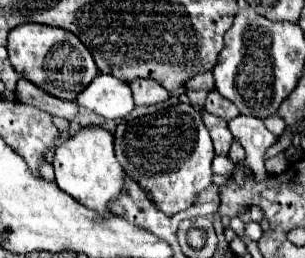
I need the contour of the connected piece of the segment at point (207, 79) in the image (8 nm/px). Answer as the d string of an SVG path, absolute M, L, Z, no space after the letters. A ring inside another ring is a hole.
M207 71L207 73L199 73L195 77L191 77L191 81L185 83L187 89L209 89L213 91L215 89L215 83L213 83L213 73Z

